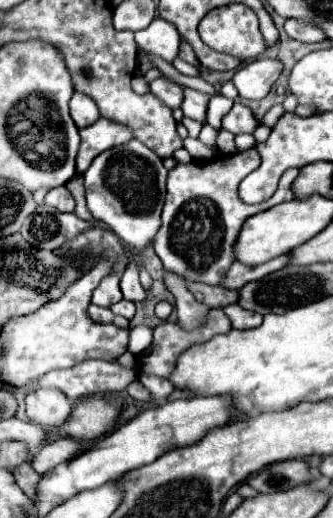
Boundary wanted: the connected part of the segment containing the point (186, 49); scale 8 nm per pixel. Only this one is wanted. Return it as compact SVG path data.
M182 38L180 40L180 54L178 54L184 62L188 62L188 64L192 64L194 68L200 68L200 64L198 64L198 58L196 58L196 54L194 54L194 50L192 50L192 46Z

